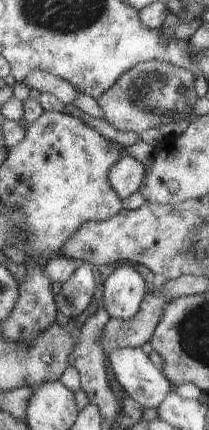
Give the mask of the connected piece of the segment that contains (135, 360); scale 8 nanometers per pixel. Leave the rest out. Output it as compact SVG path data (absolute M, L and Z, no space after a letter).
M141 347L113 349L109 354L109 362L119 384L143 408L157 408L173 390L172 382L164 371L149 359Z

